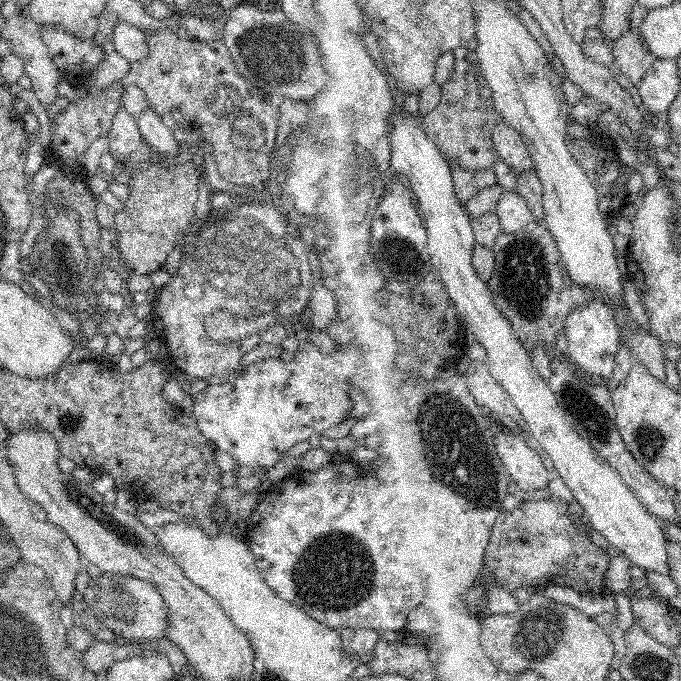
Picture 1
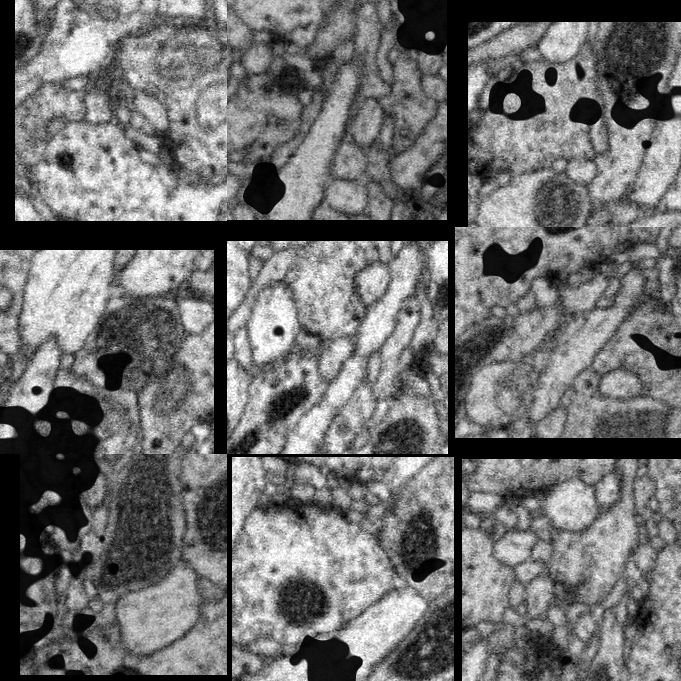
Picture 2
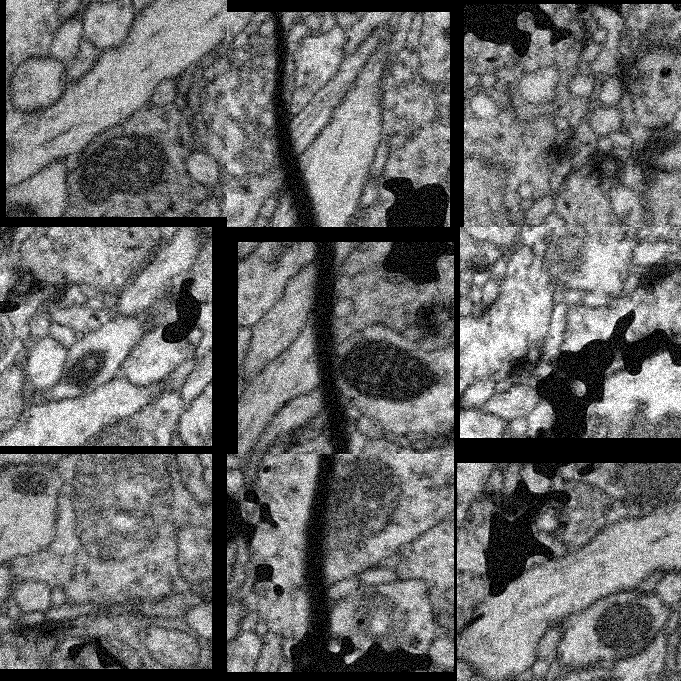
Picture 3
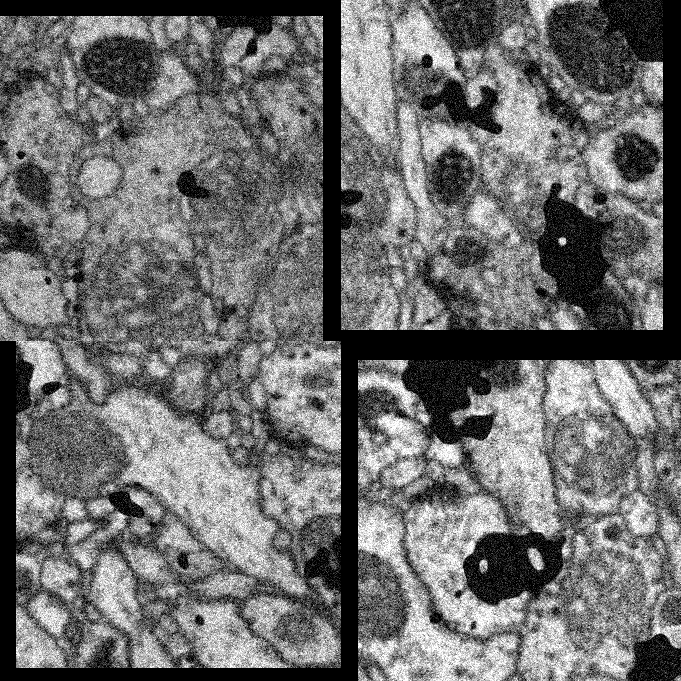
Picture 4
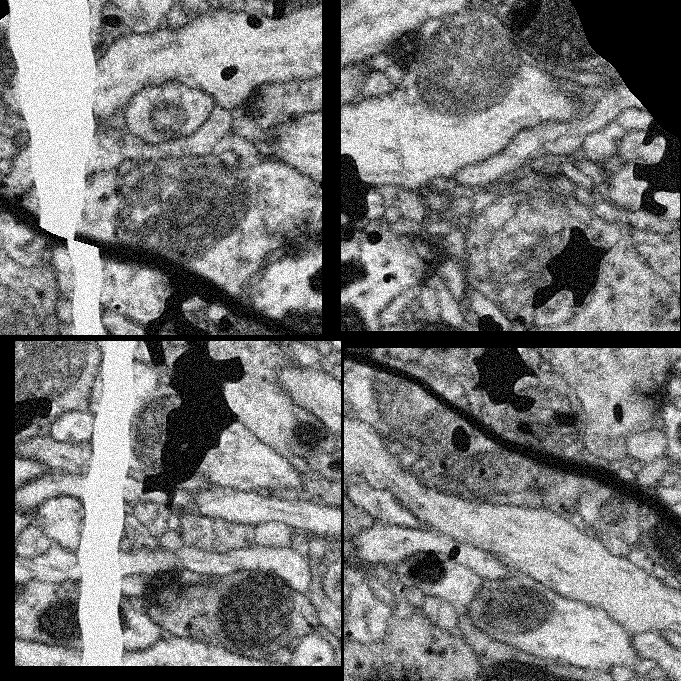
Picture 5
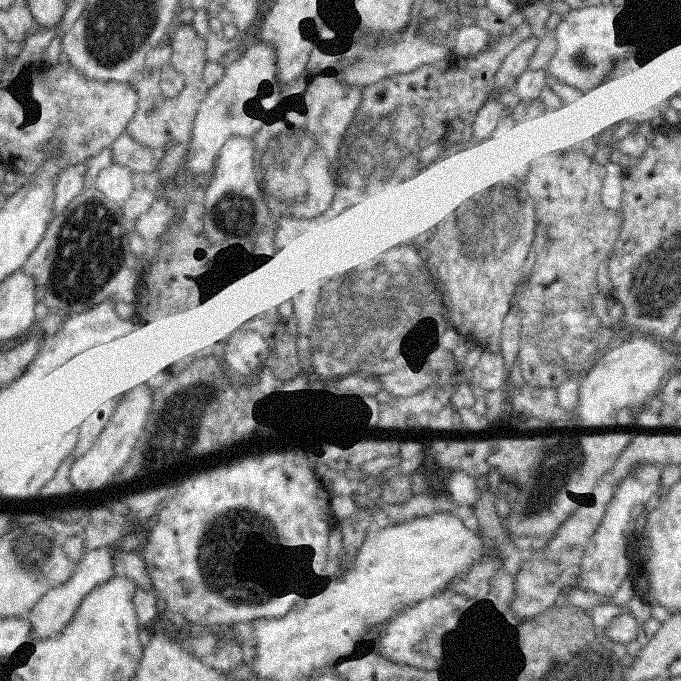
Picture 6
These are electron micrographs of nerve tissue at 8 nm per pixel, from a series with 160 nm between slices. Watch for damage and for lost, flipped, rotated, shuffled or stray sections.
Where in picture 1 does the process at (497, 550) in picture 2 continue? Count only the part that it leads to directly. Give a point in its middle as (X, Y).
(131, 44)

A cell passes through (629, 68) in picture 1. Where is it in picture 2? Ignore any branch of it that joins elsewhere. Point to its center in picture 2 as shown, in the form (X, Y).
(231, 26)

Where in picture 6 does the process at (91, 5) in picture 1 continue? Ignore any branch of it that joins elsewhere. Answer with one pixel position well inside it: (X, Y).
(589, 41)

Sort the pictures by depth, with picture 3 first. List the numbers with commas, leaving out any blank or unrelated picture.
3, 5, 4, 6, 1, 2

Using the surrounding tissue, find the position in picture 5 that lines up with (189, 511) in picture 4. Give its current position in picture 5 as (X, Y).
(347, 114)

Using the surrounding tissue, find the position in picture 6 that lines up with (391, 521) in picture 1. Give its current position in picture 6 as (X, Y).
(199, 493)

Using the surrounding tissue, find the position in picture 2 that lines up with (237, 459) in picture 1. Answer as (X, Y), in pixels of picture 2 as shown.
(397, 496)

